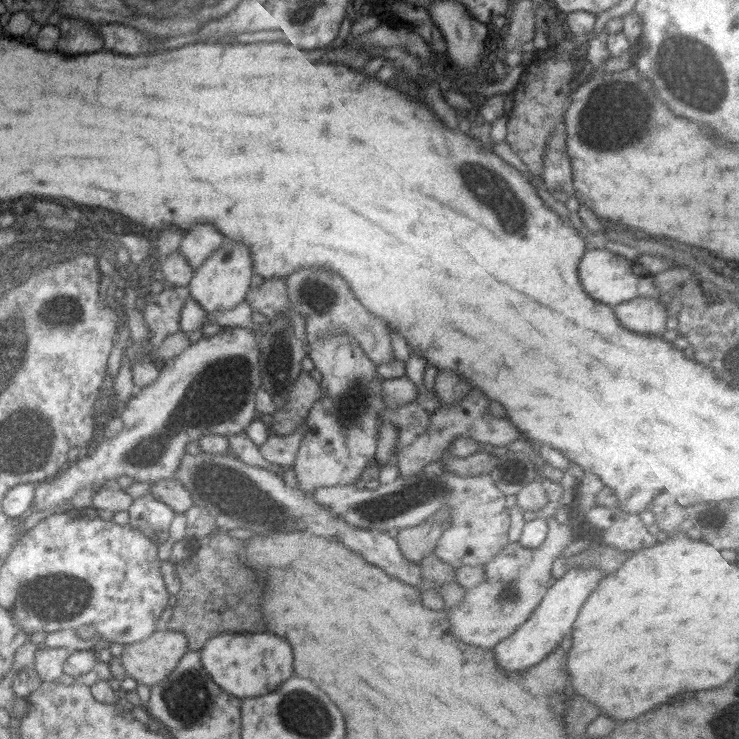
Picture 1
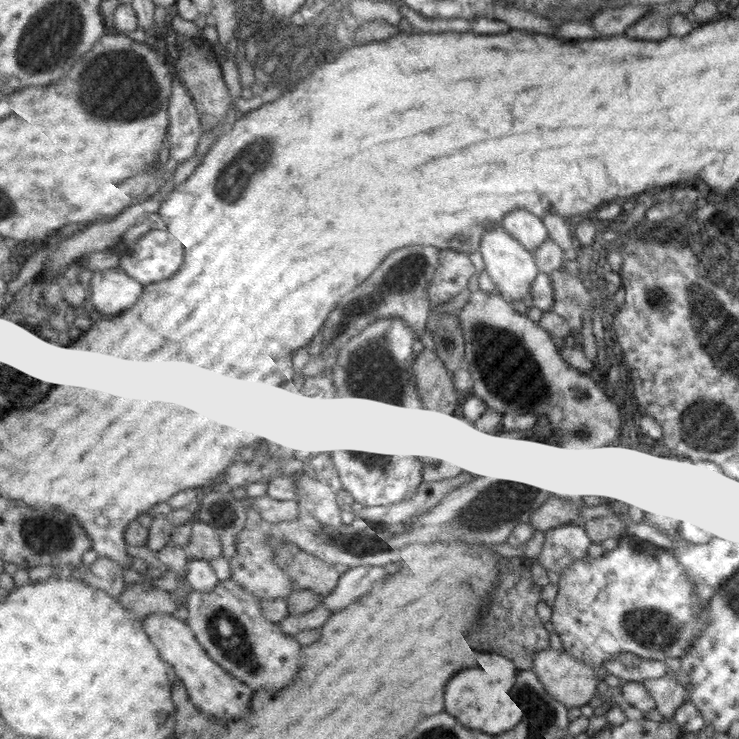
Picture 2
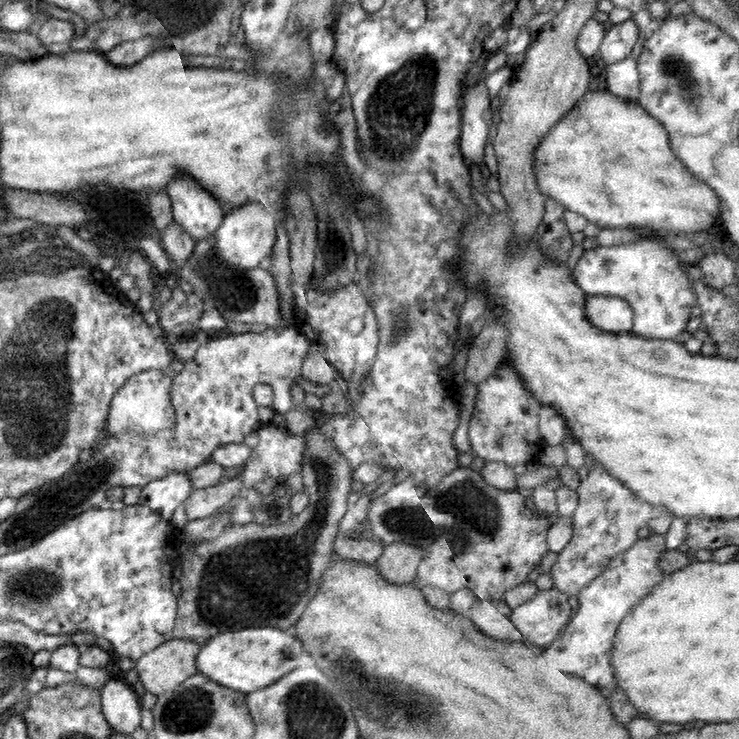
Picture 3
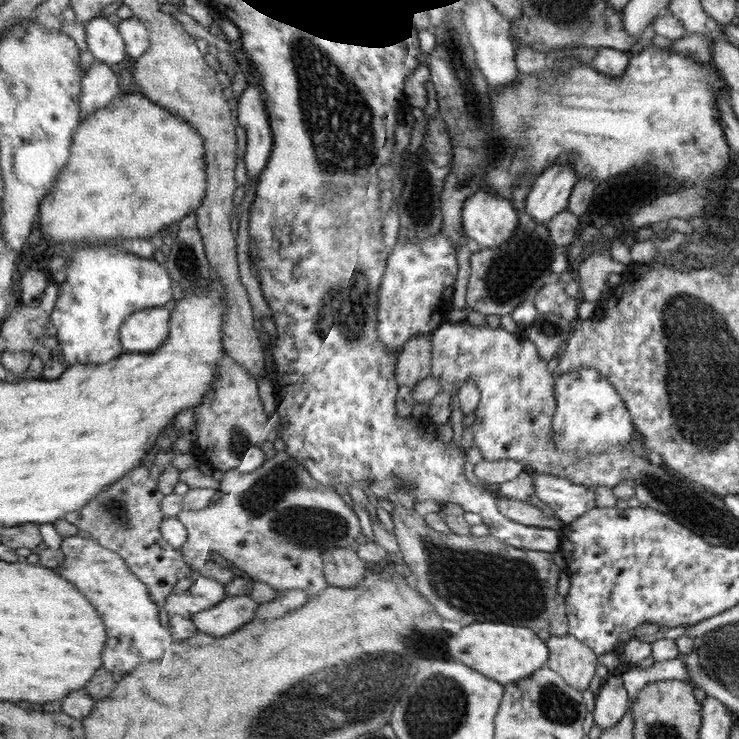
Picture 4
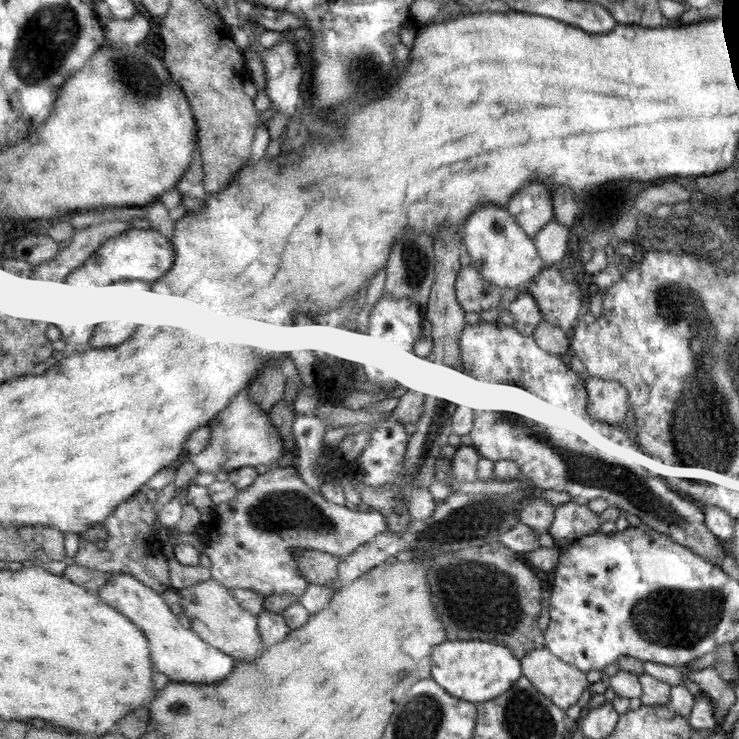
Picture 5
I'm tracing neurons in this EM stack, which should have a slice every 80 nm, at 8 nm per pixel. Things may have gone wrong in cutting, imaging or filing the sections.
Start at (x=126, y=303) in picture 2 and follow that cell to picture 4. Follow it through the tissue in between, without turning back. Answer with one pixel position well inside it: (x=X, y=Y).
(x=150, y=330)

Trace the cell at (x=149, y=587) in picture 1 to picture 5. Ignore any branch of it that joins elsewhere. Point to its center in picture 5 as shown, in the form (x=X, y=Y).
(x=631, y=594)

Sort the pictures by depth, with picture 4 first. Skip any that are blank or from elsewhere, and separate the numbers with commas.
4, 3, 5, 1, 2

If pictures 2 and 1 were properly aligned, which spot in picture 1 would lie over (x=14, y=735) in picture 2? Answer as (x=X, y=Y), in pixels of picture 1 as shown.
(x=718, y=688)

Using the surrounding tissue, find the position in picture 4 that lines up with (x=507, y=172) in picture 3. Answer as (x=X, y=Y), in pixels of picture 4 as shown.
(x=226, y=172)

